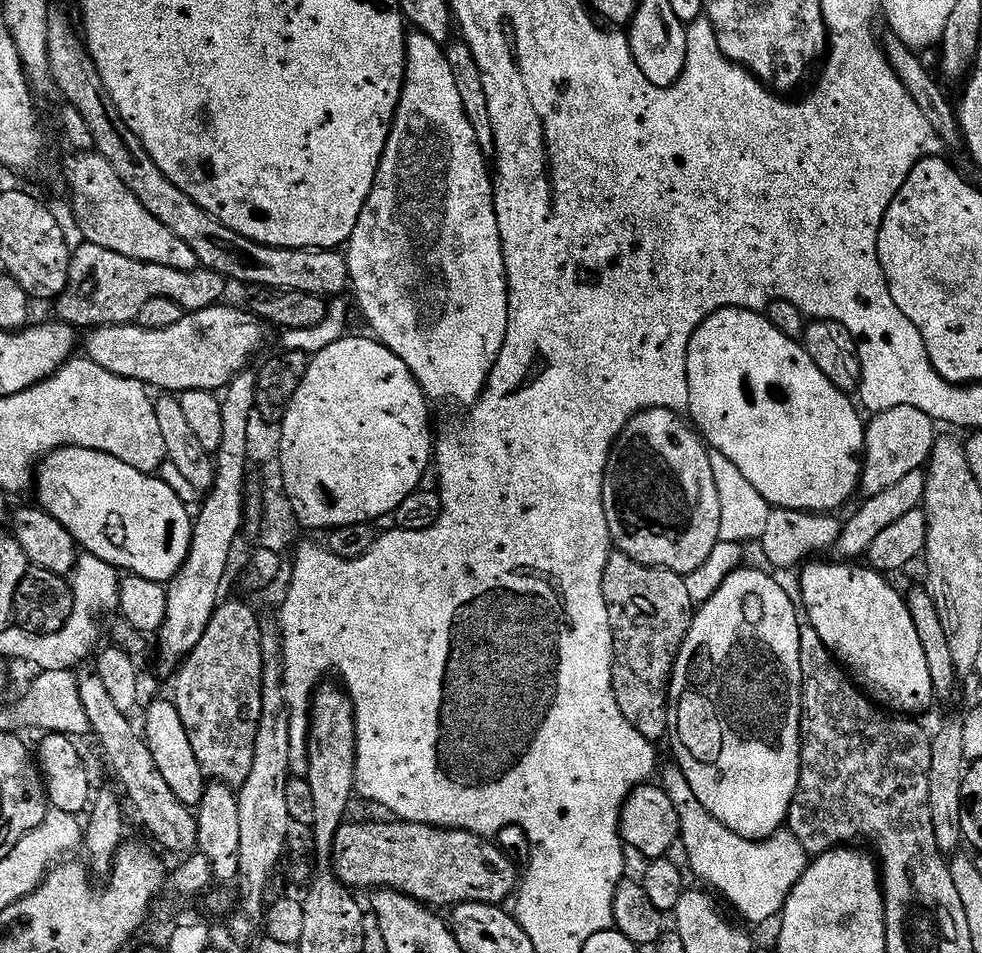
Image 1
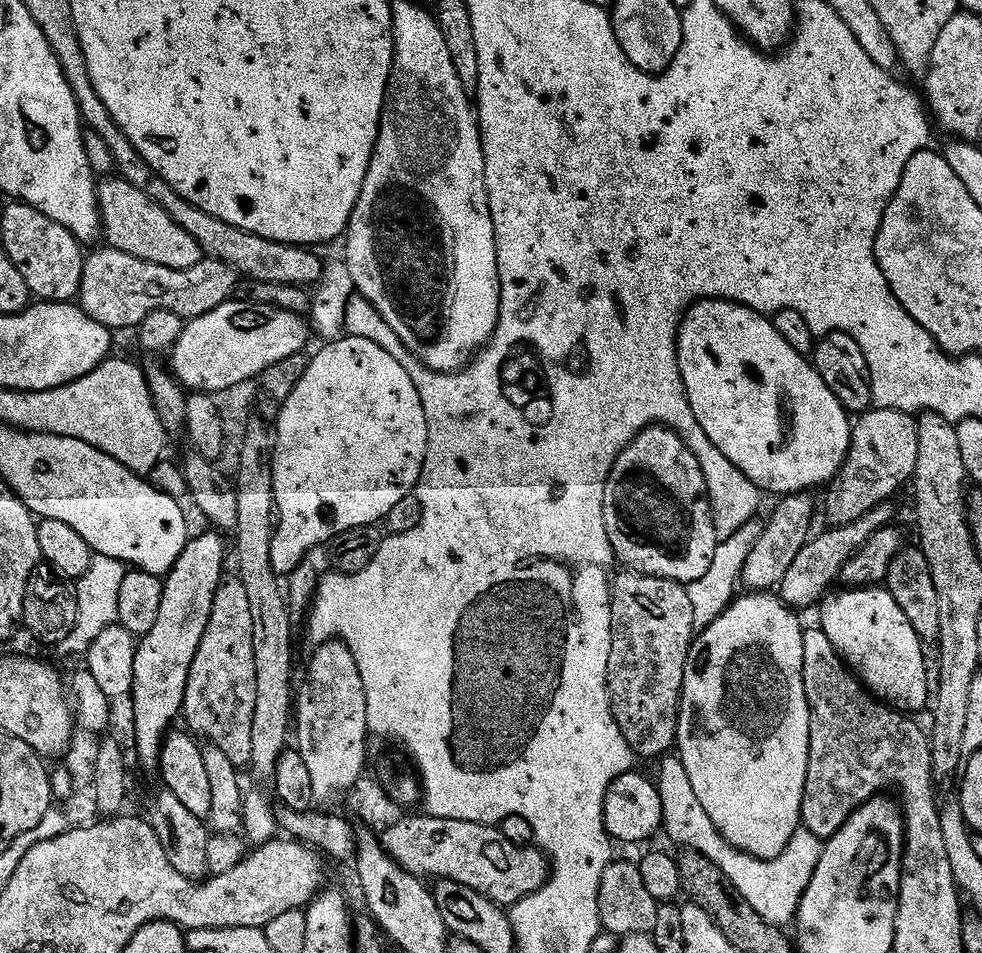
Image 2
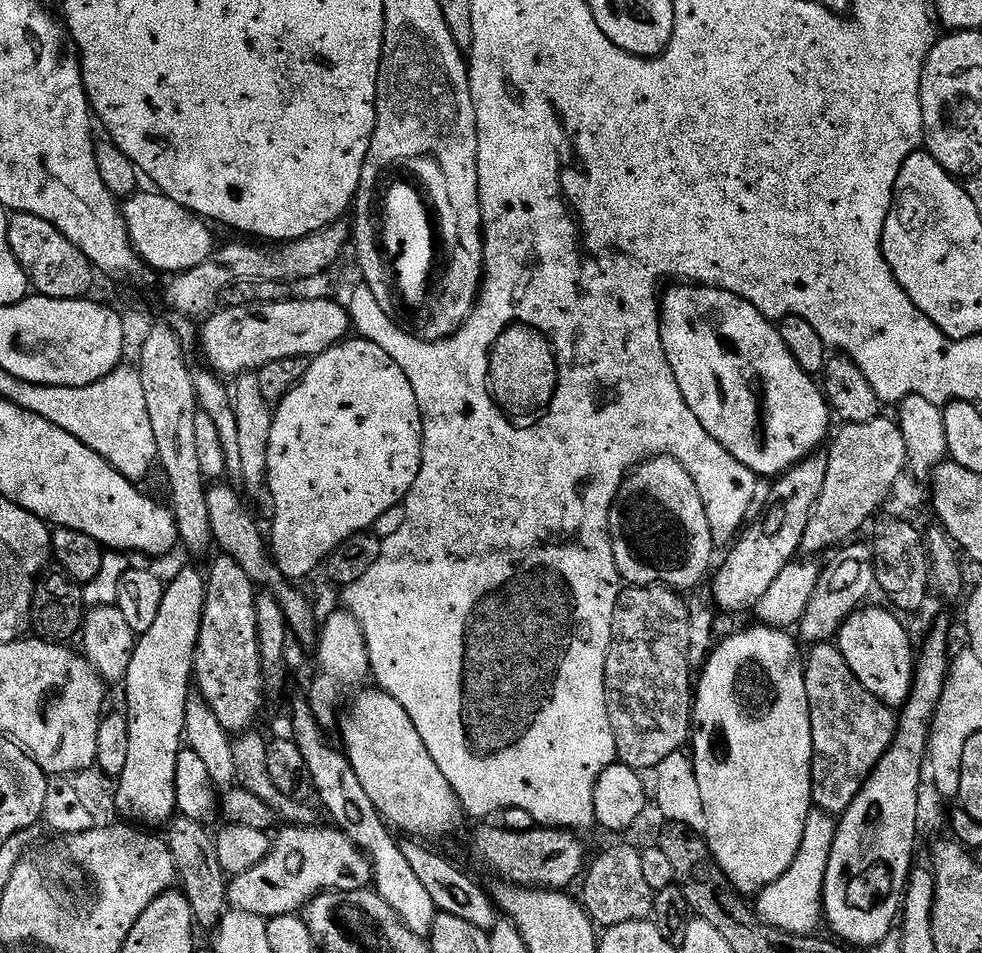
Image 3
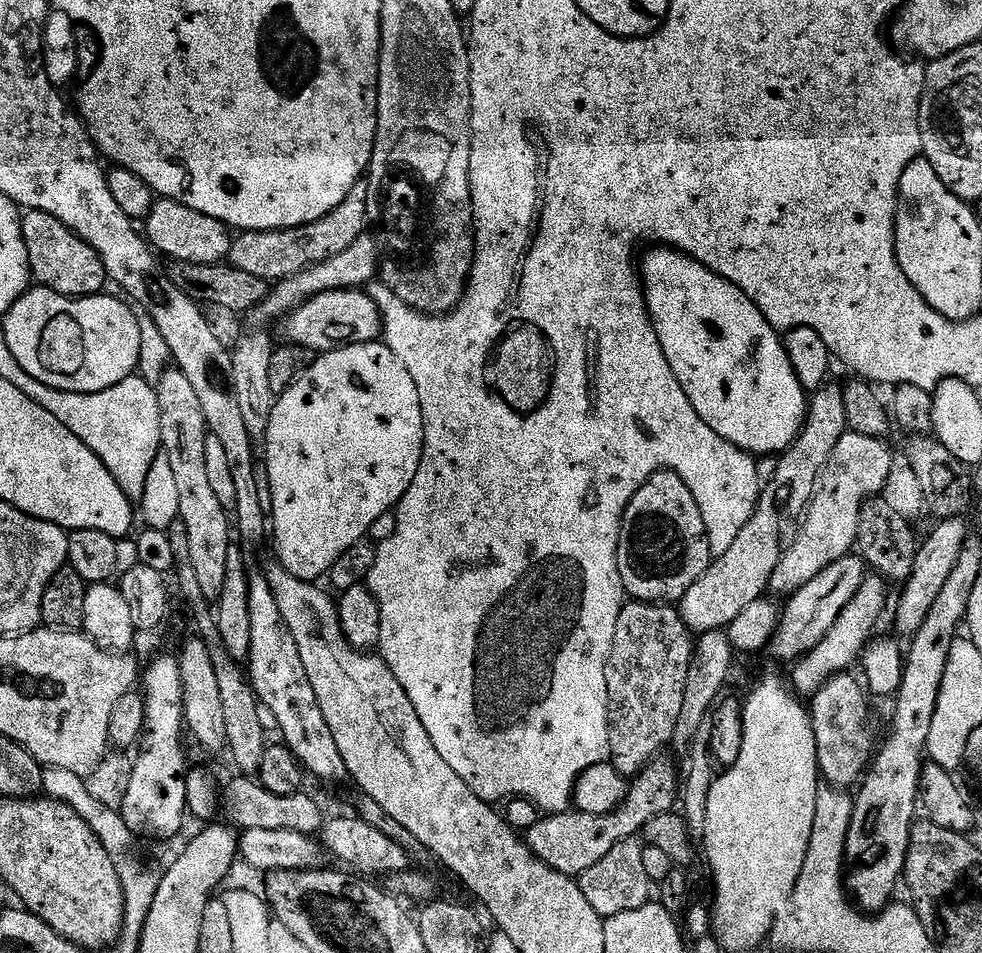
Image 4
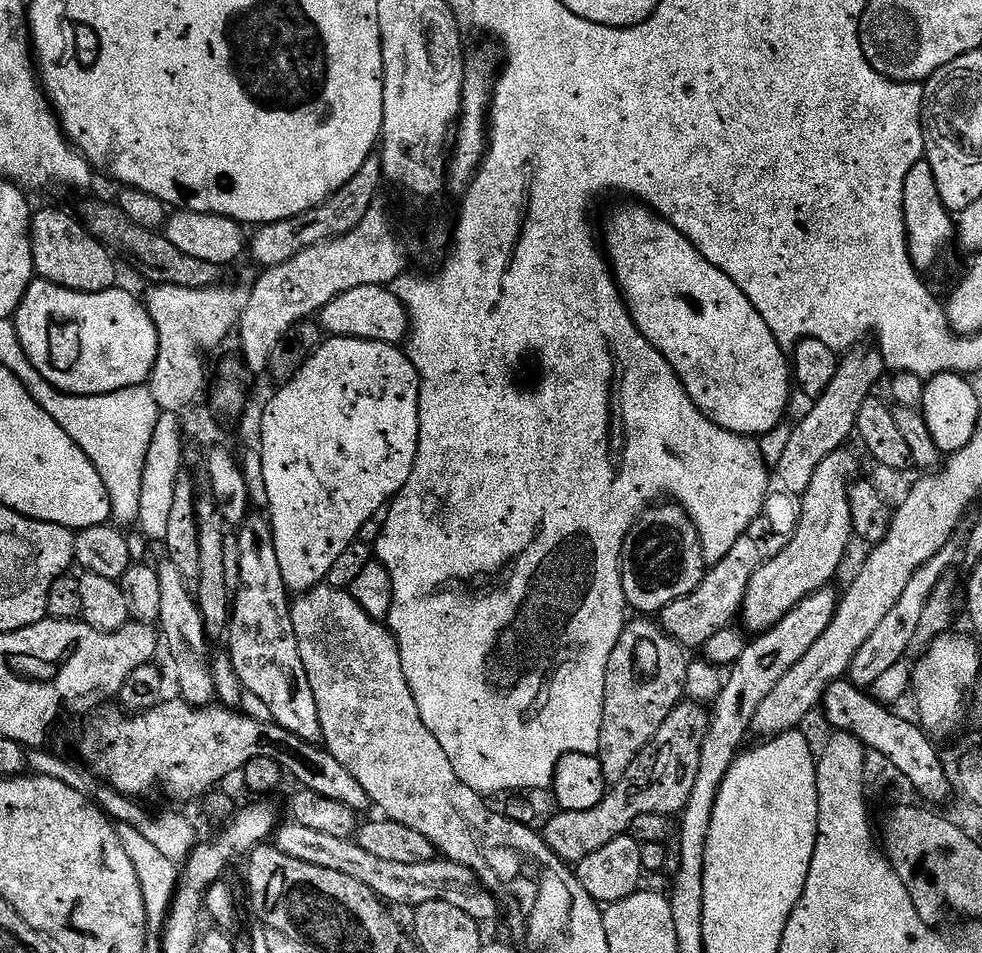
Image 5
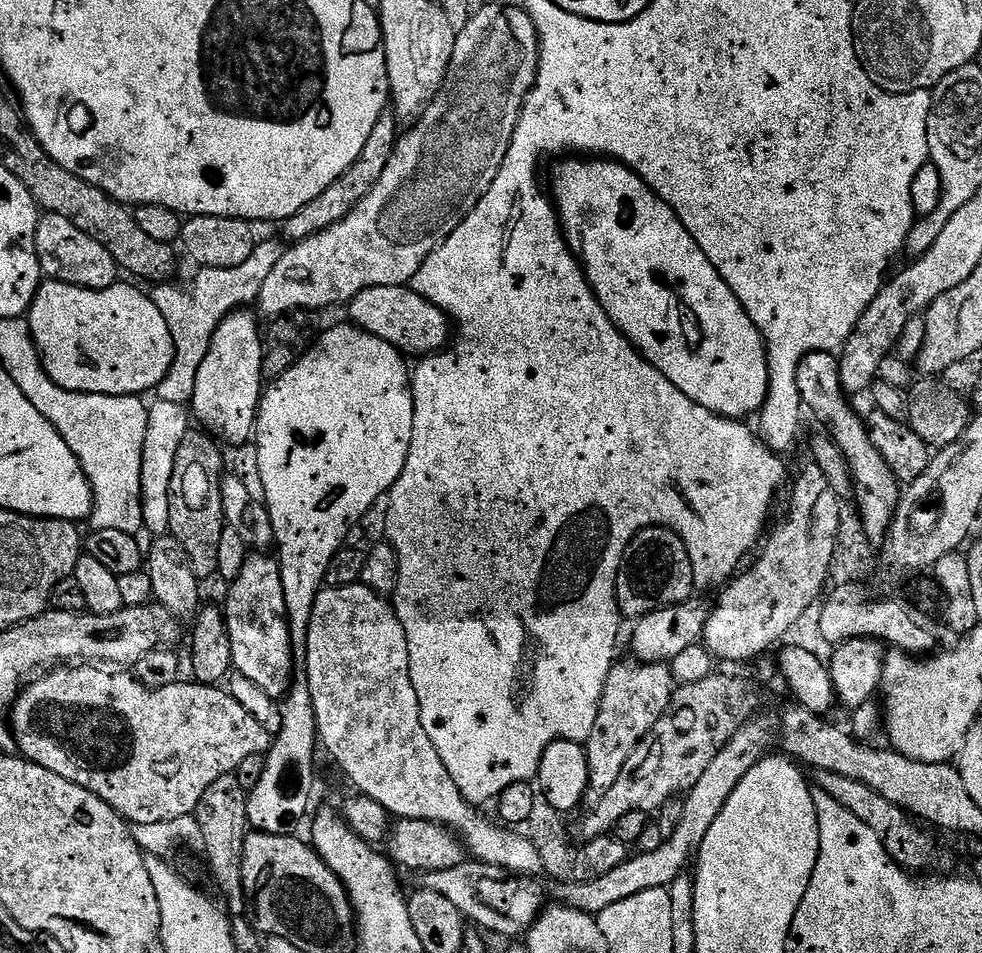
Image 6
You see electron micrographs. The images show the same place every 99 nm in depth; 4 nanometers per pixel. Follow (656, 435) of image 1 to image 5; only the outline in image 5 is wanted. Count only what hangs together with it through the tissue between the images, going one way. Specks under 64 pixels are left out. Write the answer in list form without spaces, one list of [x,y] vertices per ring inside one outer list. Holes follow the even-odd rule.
[[[675,502],[649,507],[630,530],[620,555],[622,590],[629,609],[659,614],[670,602],[694,591],[704,580],[706,565],[701,531]]]

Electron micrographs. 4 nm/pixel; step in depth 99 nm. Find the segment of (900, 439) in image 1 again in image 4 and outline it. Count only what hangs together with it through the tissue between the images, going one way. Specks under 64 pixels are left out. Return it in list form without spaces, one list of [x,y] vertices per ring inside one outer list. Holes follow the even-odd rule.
[[[847,431],[838,446],[834,446],[834,454],[830,454],[830,462],[826,462],[822,470],[816,492],[806,505],[805,512],[808,513],[796,532],[796,541],[789,548],[787,545],[783,549],[772,575],[770,588],[773,593],[777,592],[777,597],[791,596],[799,588],[806,586],[806,582],[818,578],[818,574],[822,574],[822,570],[826,570],[830,562],[838,562],[838,558],[849,555],[856,548],[858,518],[862,506],[872,497],[881,495],[890,475],[894,452],[884,443],[881,438],[870,438]]]

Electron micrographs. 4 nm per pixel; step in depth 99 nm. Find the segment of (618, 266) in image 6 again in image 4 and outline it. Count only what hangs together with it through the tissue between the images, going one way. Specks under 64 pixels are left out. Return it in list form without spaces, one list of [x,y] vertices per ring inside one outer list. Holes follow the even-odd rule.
[[[656,246],[648,251],[652,252],[646,253],[645,256],[643,253],[642,256],[644,301],[648,304],[648,313],[652,319],[654,330],[658,334],[658,342],[666,354],[666,362],[670,362],[670,370],[674,370],[674,378],[678,378],[686,398],[690,398],[690,406],[694,406],[698,418],[702,418],[702,422],[706,422],[706,426],[710,426],[710,430],[717,438],[730,442],[736,448],[741,448],[743,452],[747,452],[756,458],[775,457],[777,454],[783,454],[803,430],[804,417],[808,414],[810,400],[804,391],[804,387],[798,382],[798,374],[794,374],[794,366],[790,366],[790,358],[788,351],[784,349],[781,333],[772,328],[770,322],[766,322],[762,310],[758,310],[758,306],[754,306],[754,302],[741,288],[734,286],[717,272],[711,272],[702,262],[693,260],[686,253],[677,252],[676,249],[667,246]]]

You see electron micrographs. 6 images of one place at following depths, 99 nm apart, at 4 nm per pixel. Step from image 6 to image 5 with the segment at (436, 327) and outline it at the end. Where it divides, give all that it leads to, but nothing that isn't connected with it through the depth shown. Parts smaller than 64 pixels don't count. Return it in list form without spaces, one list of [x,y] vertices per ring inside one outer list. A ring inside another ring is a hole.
[[[375,284],[374,286],[358,286],[354,290],[346,290],[338,298],[334,298],[318,313],[318,323],[329,337],[358,338],[359,340],[377,340],[383,344],[403,345],[408,339],[410,321],[404,303],[392,293],[391,287]]]

